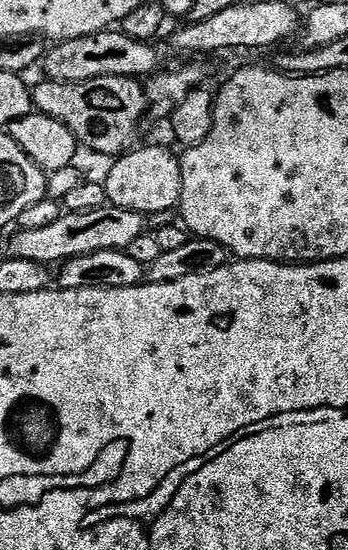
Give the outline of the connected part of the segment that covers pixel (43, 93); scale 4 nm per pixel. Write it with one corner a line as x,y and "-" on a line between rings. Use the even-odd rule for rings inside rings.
100,76
96,80
87,82
52,82
42,80
37,87
33,87
34,110
44,116
52,116
60,120
78,137
79,143
98,154
118,156
131,149
134,137
138,134
138,125
148,114
148,103
143,83
137,78
121,78
120,76

